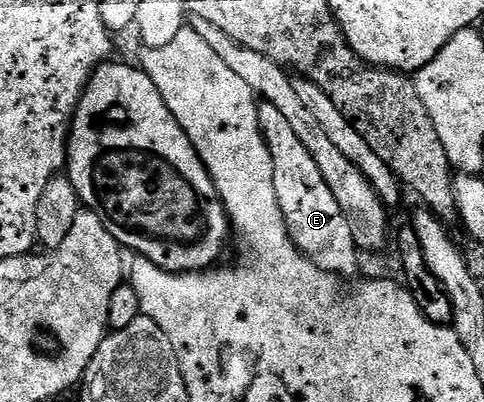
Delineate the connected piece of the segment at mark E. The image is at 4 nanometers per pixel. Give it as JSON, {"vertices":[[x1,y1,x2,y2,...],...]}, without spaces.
{"vertices":[[261,101,257,114,261,134,273,158,277,205,281,208,285,228,293,244,305,257,328,274,345,276,344,274,354,273,356,265,360,262,359,256,361,257,354,240,354,232,350,232,350,224,342,208,338,208,338,200,334,200,330,184,322,180,322,172,318,172,314,156,310,156,306,144,298,140,294,128,286,121,286,116,282,116,282,112,274,108,274,104]]}

